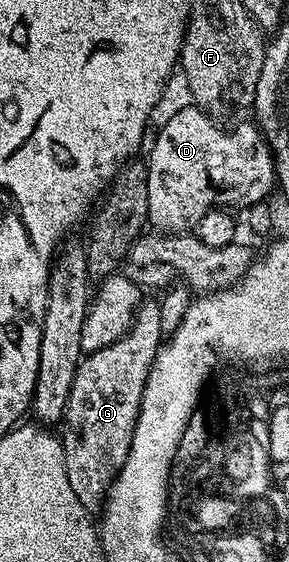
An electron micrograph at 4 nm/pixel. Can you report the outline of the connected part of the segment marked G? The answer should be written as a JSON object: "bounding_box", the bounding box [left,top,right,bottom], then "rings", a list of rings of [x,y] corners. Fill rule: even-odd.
{"bounding_box":[60,298,163,512],"rings":[[[146,298],[138,306],[134,325],[122,337],[83,355],[78,362],[65,414],[60,421],[60,439],[68,482],[80,504],[89,512],[105,503],[119,467],[127,460],[135,423],[142,409],[146,379],[163,340],[160,303],[157,299]]]}

